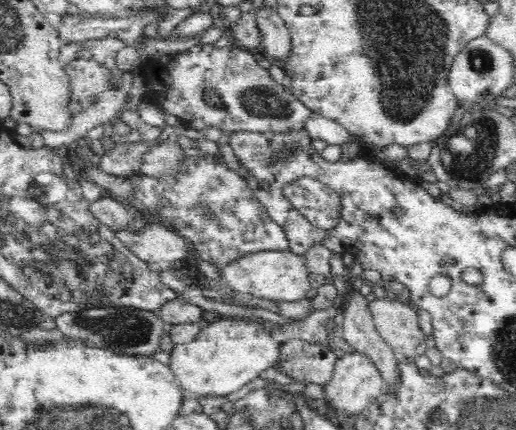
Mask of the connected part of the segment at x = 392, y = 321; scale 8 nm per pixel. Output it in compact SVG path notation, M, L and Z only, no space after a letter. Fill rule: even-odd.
M390 298L368 301L366 309L374 321L378 335L400 357L411 360L428 351L425 335L419 328L417 310L408 300Z

